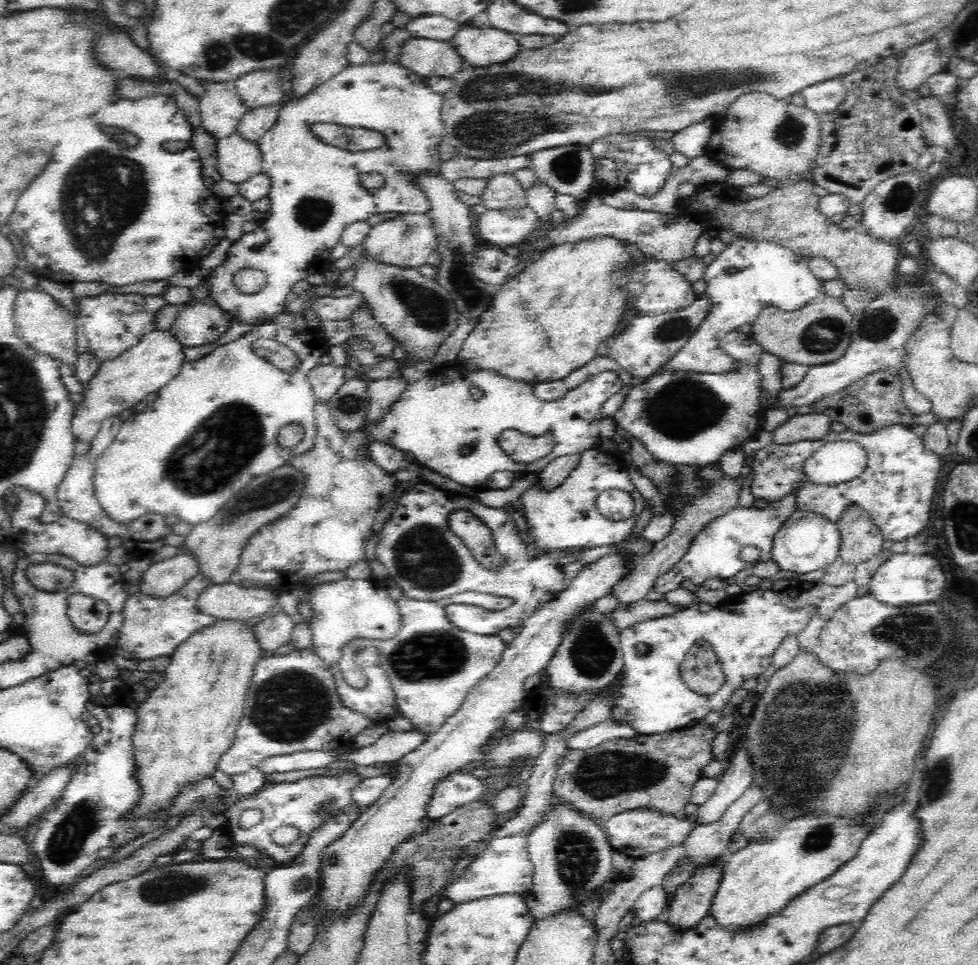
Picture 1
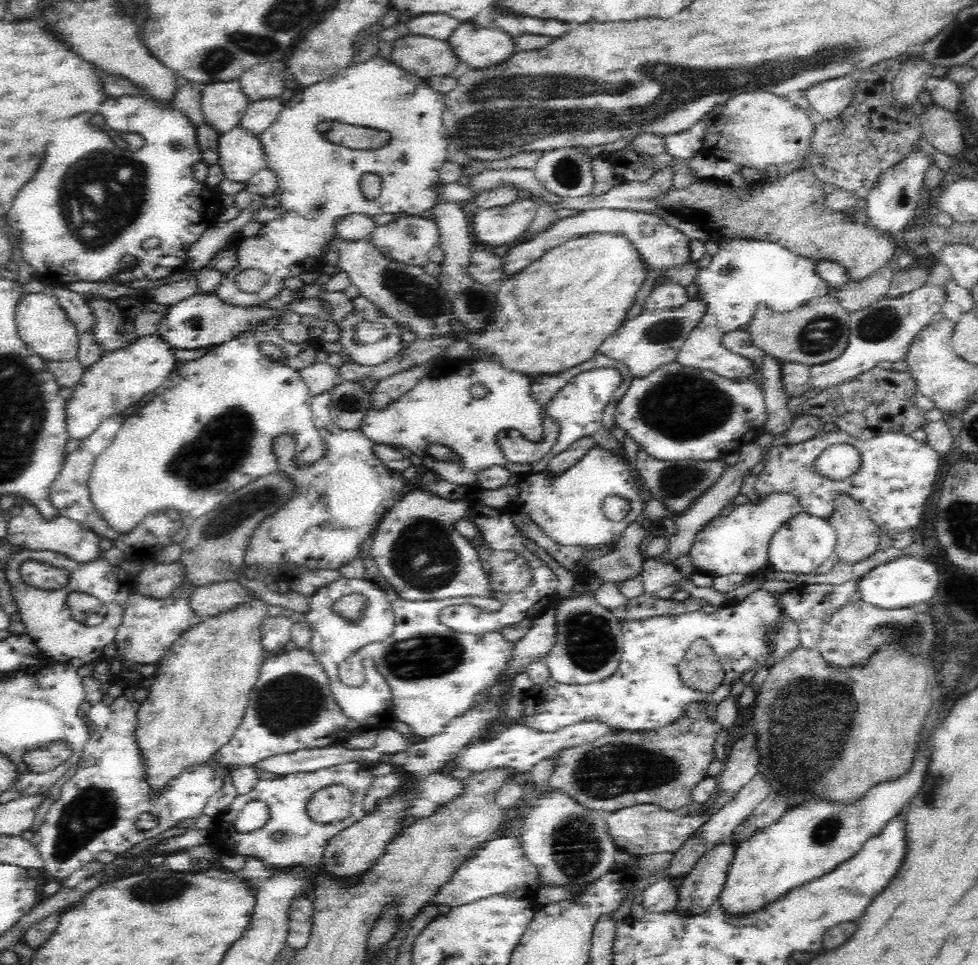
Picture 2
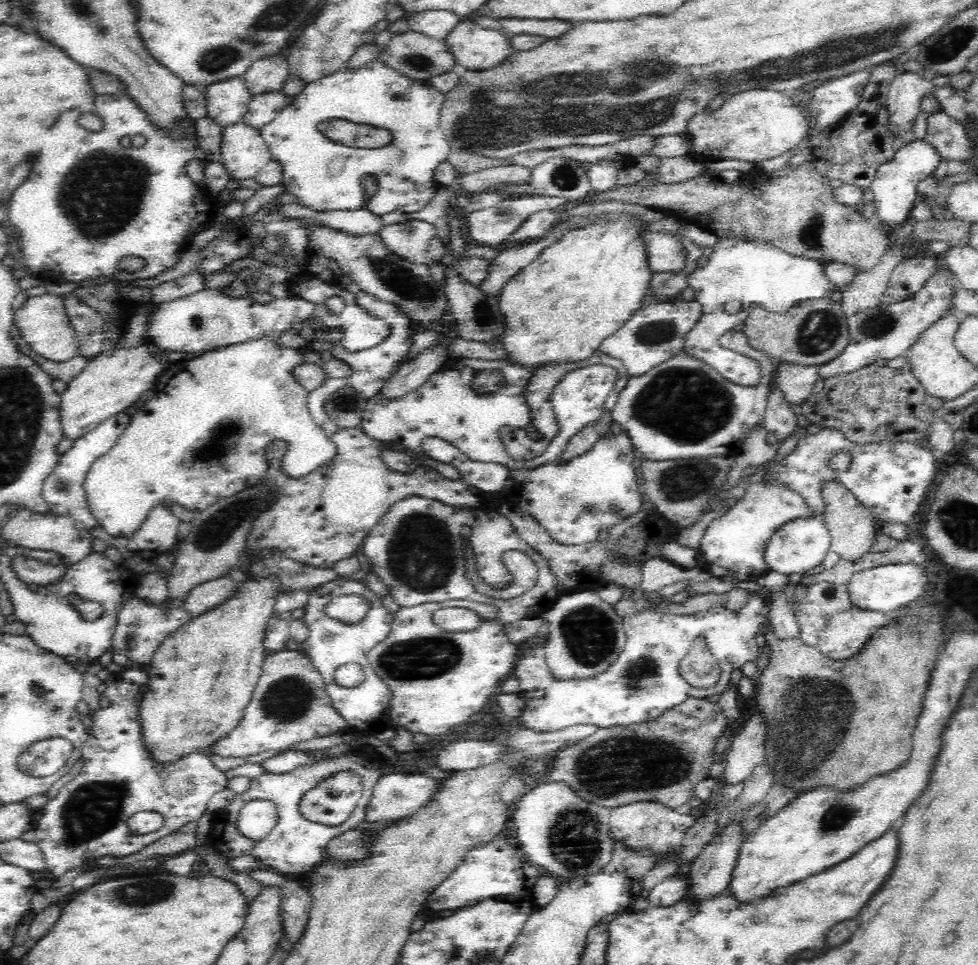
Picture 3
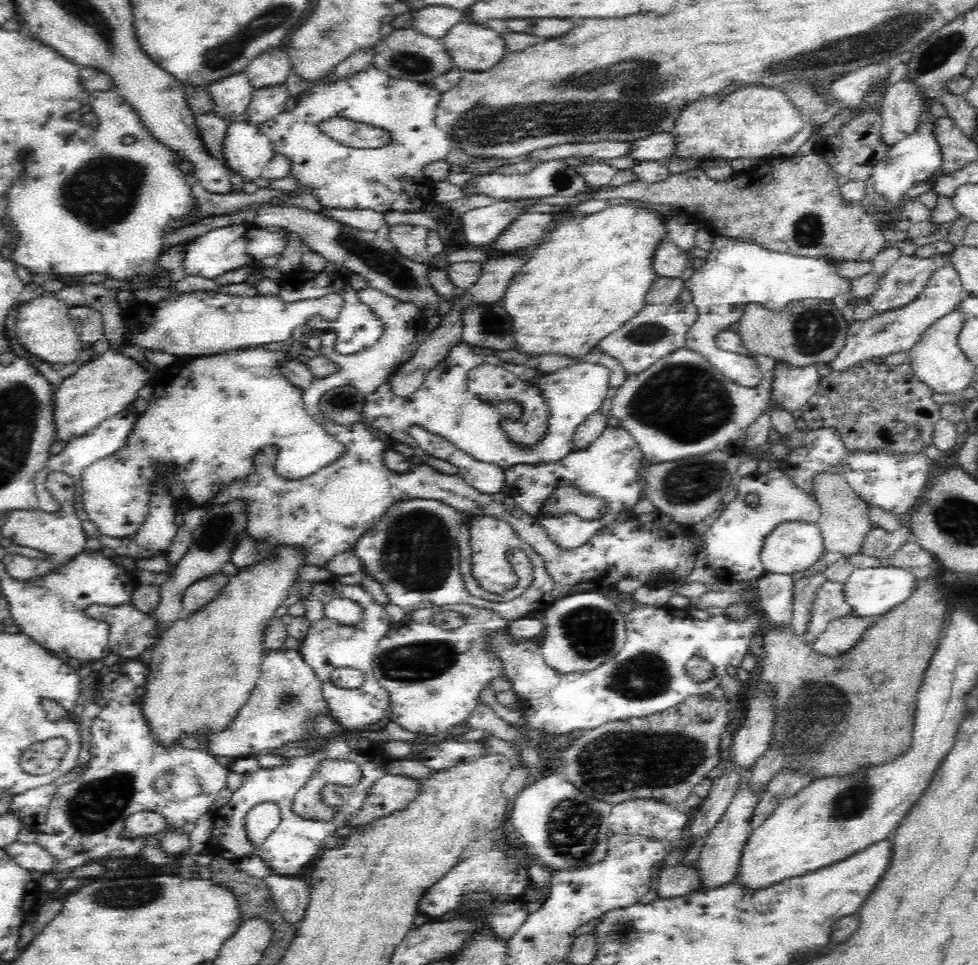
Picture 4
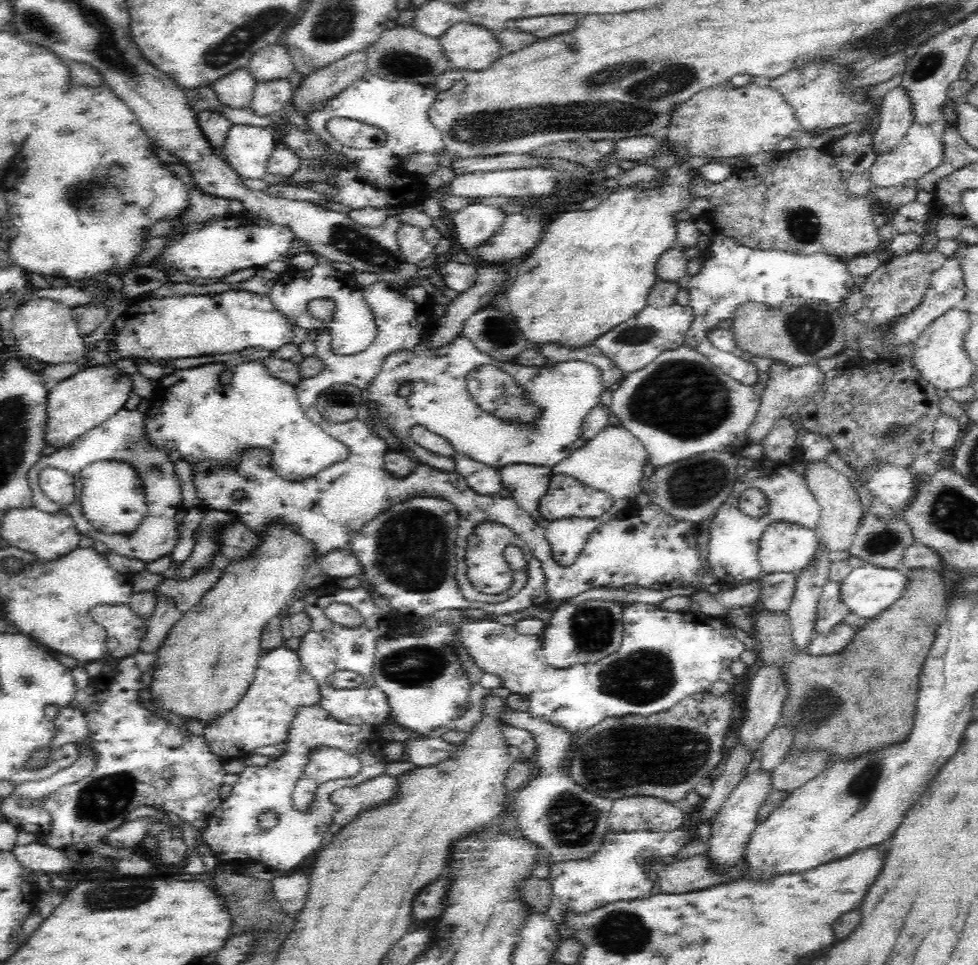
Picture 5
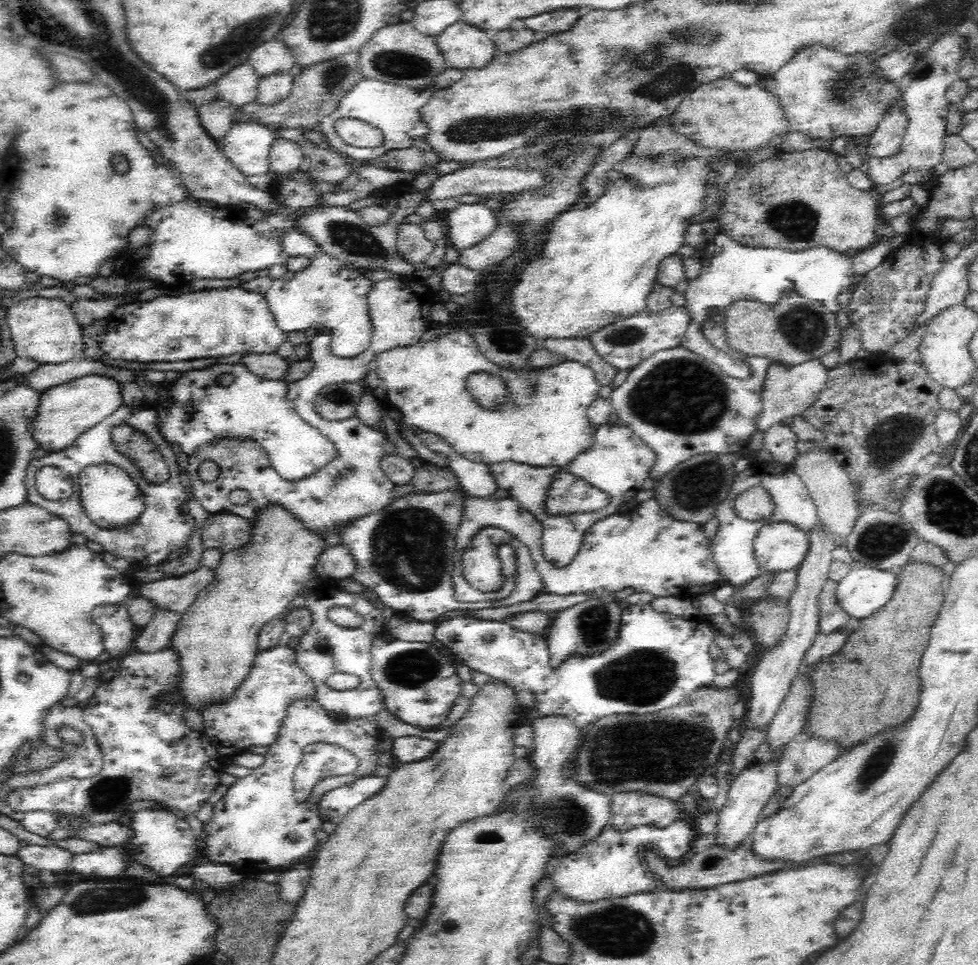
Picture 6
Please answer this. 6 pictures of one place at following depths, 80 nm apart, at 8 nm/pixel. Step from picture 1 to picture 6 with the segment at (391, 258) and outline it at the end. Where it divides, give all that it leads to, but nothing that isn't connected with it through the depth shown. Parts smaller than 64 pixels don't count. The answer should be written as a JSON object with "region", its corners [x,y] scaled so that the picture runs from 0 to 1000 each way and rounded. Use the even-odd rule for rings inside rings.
{"region":[[[412,231],[406,236],[405,259],[422,275],[434,272],[442,259],[445,252],[438,249],[430,232]]]}

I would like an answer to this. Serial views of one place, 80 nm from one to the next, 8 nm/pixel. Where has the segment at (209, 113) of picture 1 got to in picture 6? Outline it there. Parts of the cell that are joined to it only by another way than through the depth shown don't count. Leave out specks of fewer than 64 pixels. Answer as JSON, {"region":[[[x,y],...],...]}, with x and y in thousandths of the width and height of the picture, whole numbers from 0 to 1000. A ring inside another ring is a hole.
{"region":[[[245,66],[220,84],[222,101],[246,111],[262,104],[266,83],[267,80],[256,66]]]}

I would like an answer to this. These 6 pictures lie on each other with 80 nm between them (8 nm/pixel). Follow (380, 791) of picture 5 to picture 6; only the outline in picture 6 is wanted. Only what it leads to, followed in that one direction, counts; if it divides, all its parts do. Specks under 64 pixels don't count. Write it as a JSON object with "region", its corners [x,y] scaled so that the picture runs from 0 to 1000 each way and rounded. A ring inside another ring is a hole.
{"region":[[[378,802],[332,821],[324,831],[329,853],[348,854],[353,844],[370,833],[376,826],[389,821],[393,813],[393,805]]]}

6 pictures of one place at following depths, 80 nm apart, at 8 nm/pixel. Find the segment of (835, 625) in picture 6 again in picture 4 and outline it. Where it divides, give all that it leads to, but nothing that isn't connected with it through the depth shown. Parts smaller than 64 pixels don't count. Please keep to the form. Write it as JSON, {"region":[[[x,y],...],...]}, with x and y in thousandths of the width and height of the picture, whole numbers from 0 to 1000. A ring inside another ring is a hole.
{"region":[[[850,602],[838,607],[838,613],[834,616],[826,657],[822,659],[824,666],[828,667],[837,657],[840,657],[851,642],[862,641],[872,634],[863,622],[862,607],[861,604]]]}

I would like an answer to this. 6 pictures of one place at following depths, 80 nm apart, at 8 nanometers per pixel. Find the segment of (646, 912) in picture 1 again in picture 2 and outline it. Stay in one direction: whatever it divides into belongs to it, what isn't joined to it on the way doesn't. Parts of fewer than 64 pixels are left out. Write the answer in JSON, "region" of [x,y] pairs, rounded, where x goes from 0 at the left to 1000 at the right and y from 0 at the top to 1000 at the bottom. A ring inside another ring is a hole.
{"region":[[[679,910],[658,922],[655,937],[661,945],[681,945],[691,942],[694,932],[693,915],[685,910]]]}

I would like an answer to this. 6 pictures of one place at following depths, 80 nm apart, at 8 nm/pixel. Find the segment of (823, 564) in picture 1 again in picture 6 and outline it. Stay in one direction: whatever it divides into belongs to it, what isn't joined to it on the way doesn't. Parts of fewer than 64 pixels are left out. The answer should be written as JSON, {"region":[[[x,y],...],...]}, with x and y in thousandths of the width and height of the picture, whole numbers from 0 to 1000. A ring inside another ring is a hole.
{"region":[[[783,542],[770,560],[770,576],[779,594],[815,591],[824,572],[825,551],[808,542]]]}

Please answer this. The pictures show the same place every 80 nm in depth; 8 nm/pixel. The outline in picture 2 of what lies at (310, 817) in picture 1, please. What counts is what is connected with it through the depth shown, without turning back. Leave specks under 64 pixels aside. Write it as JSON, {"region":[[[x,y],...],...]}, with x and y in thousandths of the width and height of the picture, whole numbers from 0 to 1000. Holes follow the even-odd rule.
{"region":[[[356,789],[340,792],[338,795],[326,796],[319,800],[302,800],[296,803],[285,803],[284,806],[266,805],[254,823],[243,824],[230,840],[221,846],[220,860],[216,861],[215,873],[226,883],[241,885],[241,887],[259,887],[280,903],[314,901],[324,903],[329,896],[331,881],[333,881],[335,873],[347,862],[369,852],[374,846],[372,827],[376,825],[376,815],[379,815],[383,806],[378,796],[382,796],[382,791],[370,792],[368,789]],[[339,811],[352,811],[352,813],[360,816],[360,844],[342,856],[331,856],[323,853],[313,844],[312,835],[324,819]],[[259,829],[274,832],[276,852],[269,860],[245,864],[240,858],[242,846],[249,835]],[[282,864],[286,864],[286,868],[280,868]]]}

